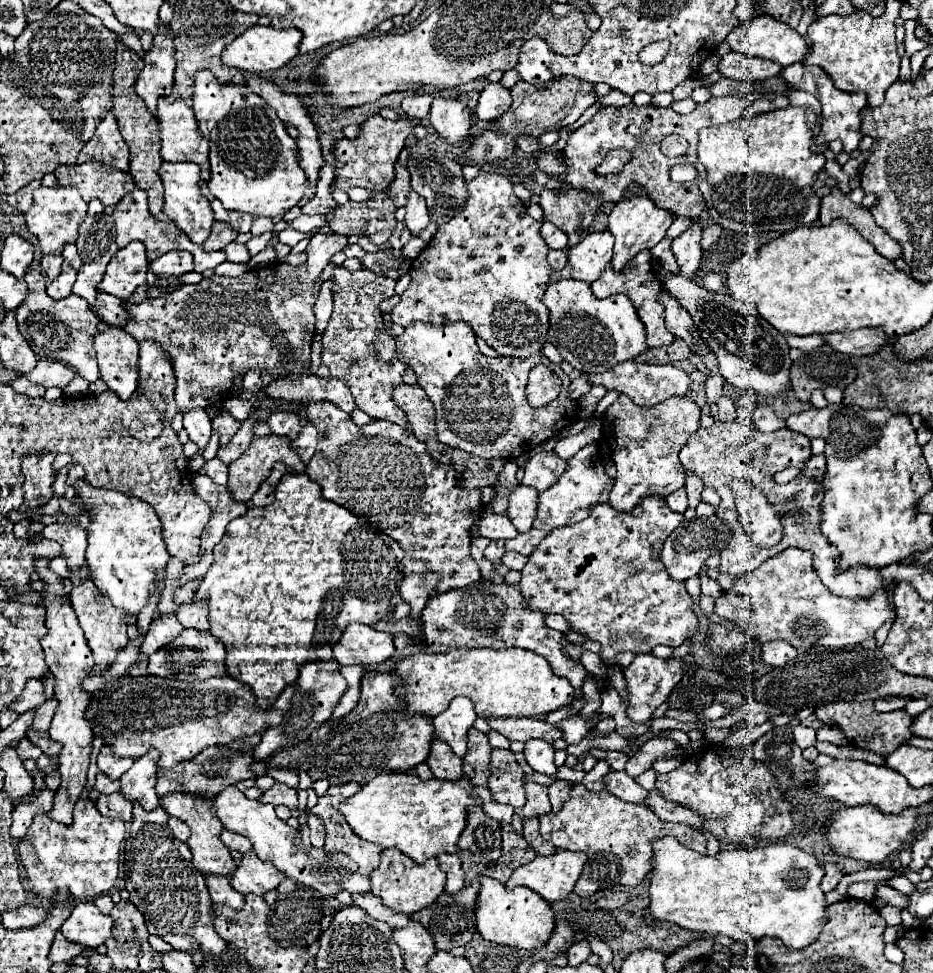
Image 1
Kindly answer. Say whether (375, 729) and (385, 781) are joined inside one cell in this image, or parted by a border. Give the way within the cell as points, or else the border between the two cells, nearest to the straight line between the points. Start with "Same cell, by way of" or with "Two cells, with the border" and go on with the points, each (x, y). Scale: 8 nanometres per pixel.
Two cells, with the border (362, 785), (367, 784), (368, 782), (370, 782), (370, 780), (373, 780), (380, 772), (408, 771)

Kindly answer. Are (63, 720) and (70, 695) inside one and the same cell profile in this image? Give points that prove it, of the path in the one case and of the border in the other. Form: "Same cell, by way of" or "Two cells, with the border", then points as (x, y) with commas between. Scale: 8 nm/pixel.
Same cell, by way of (69, 709)

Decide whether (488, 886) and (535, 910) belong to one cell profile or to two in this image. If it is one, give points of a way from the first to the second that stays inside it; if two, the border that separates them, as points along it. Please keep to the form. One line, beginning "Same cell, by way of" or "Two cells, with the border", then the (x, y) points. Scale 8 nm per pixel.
Same cell, by way of (514, 897), (526, 908)

